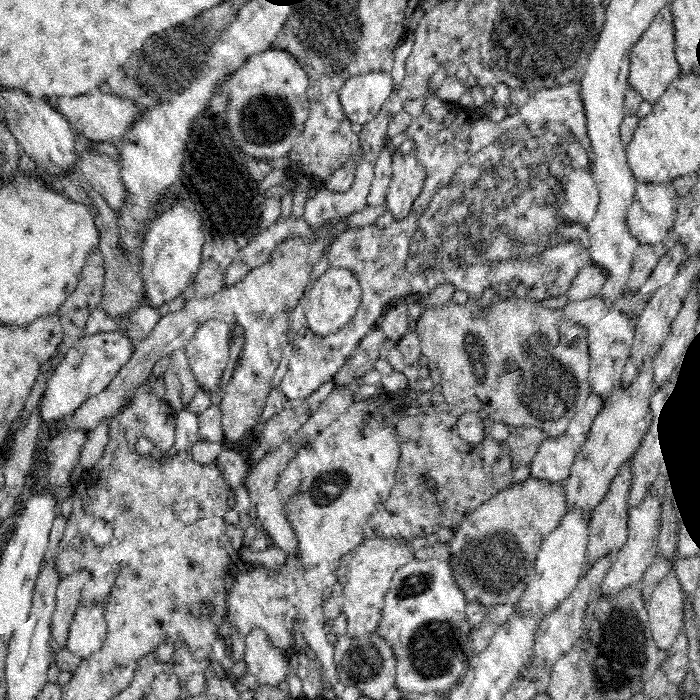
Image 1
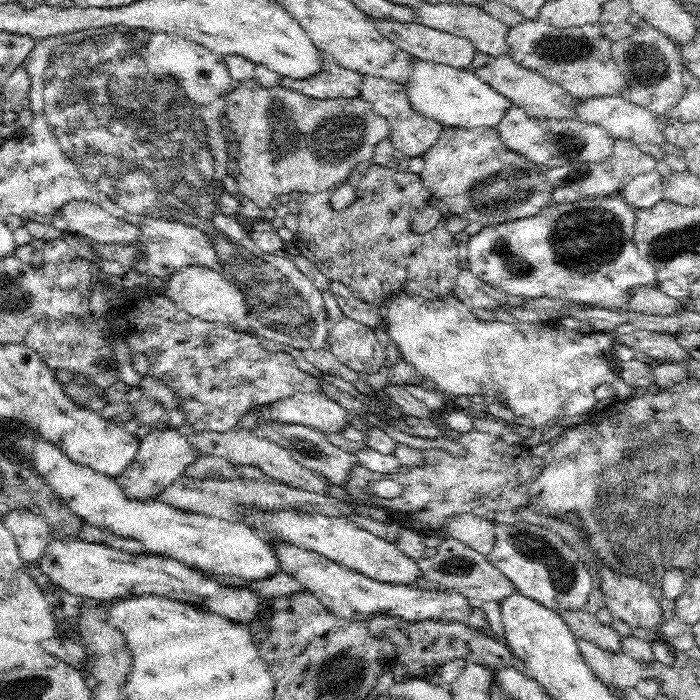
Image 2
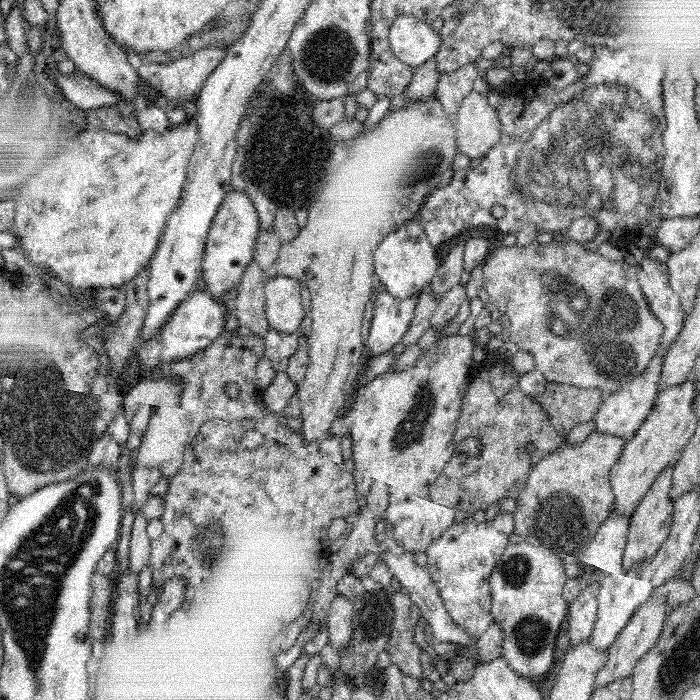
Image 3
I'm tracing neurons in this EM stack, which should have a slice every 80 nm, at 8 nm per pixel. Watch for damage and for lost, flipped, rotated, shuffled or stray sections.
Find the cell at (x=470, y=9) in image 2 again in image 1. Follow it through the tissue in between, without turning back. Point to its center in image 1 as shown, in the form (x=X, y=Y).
(x=629, y=564)

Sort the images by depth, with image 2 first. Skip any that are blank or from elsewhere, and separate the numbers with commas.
2, 1, 3

